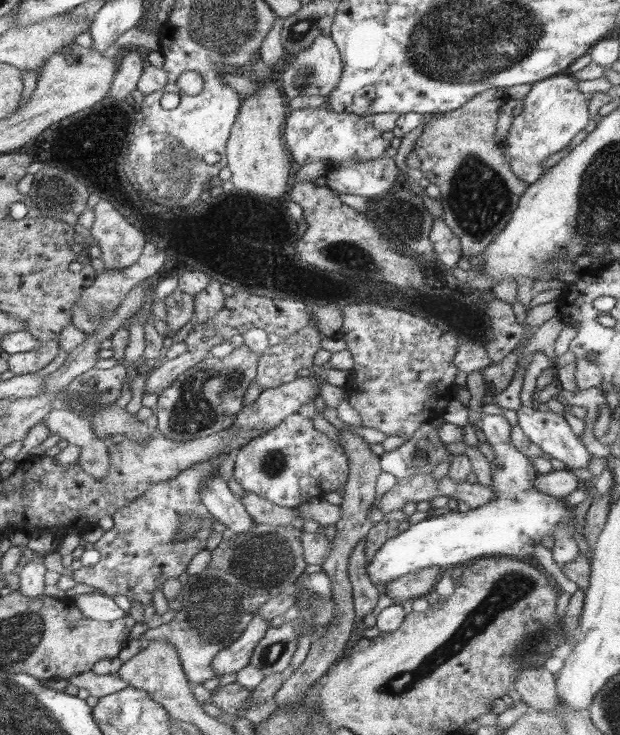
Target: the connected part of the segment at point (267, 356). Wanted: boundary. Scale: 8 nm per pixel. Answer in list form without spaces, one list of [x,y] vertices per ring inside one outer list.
[[[311,318],[308,326],[305,326],[302,330],[295,332],[284,337],[282,343],[271,346],[268,348],[257,364],[257,376],[256,382],[262,386],[263,389],[274,388],[298,378],[298,369],[313,366],[314,355],[316,351],[321,348],[320,341],[324,337],[319,333],[318,328],[315,325],[315,321]]]

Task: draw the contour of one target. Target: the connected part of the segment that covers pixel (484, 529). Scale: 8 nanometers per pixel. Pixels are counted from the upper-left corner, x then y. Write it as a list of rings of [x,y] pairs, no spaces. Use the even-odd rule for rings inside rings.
[[[483,414],[477,425],[485,434],[487,443],[494,452],[494,461],[490,463],[492,476],[492,491],[495,492],[492,501],[482,507],[473,510],[461,508],[458,511],[450,511],[442,516],[428,517],[417,524],[410,525],[405,531],[389,538],[366,565],[366,573],[374,585],[380,583],[388,584],[400,579],[402,576],[410,575],[426,569],[430,566],[450,567],[466,566],[472,560],[483,557],[510,557],[512,559],[524,558],[533,555],[534,542],[538,542],[544,536],[553,536],[553,530],[558,525],[568,525],[568,532],[574,539],[575,512],[564,503],[564,498],[553,498],[534,489],[536,470],[530,464],[526,455],[520,453],[510,443],[510,423],[500,414]]]

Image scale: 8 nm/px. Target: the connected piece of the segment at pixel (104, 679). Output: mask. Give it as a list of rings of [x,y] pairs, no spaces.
[[[92,671],[78,673],[67,678],[67,684],[72,684],[72,686],[77,686],[78,688],[85,688],[90,695],[96,696],[99,699],[115,692],[120,692],[128,687],[128,683],[122,680],[117,673],[100,676]]]

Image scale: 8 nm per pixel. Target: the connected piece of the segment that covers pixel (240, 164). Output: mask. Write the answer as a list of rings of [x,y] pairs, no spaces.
[[[271,78],[259,83],[259,87],[256,94],[242,98],[241,111],[234,121],[226,156],[229,157],[232,172],[230,180],[237,189],[259,193],[274,200],[282,198],[288,178],[292,176],[292,168],[296,168],[289,147],[284,144],[284,120],[288,120],[286,114],[290,108]]]

